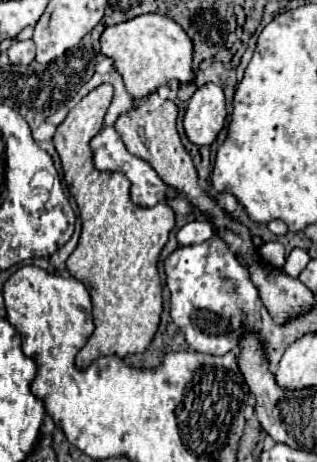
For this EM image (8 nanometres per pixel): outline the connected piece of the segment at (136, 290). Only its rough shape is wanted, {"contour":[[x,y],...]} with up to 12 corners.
{"contour":[[114,89],[90,91],[54,147],[82,235],[66,267],[92,297],[76,355],[144,353],[162,311],[166,203],[130,201],[90,139]]}

